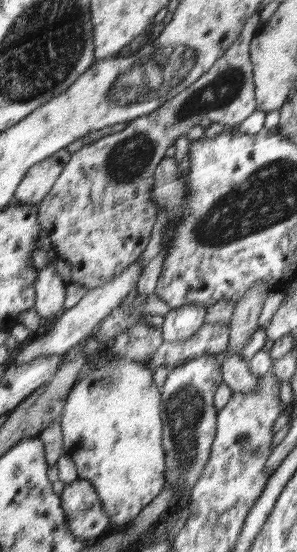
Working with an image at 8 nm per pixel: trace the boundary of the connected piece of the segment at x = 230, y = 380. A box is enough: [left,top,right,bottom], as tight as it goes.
[221,354,261,394]

